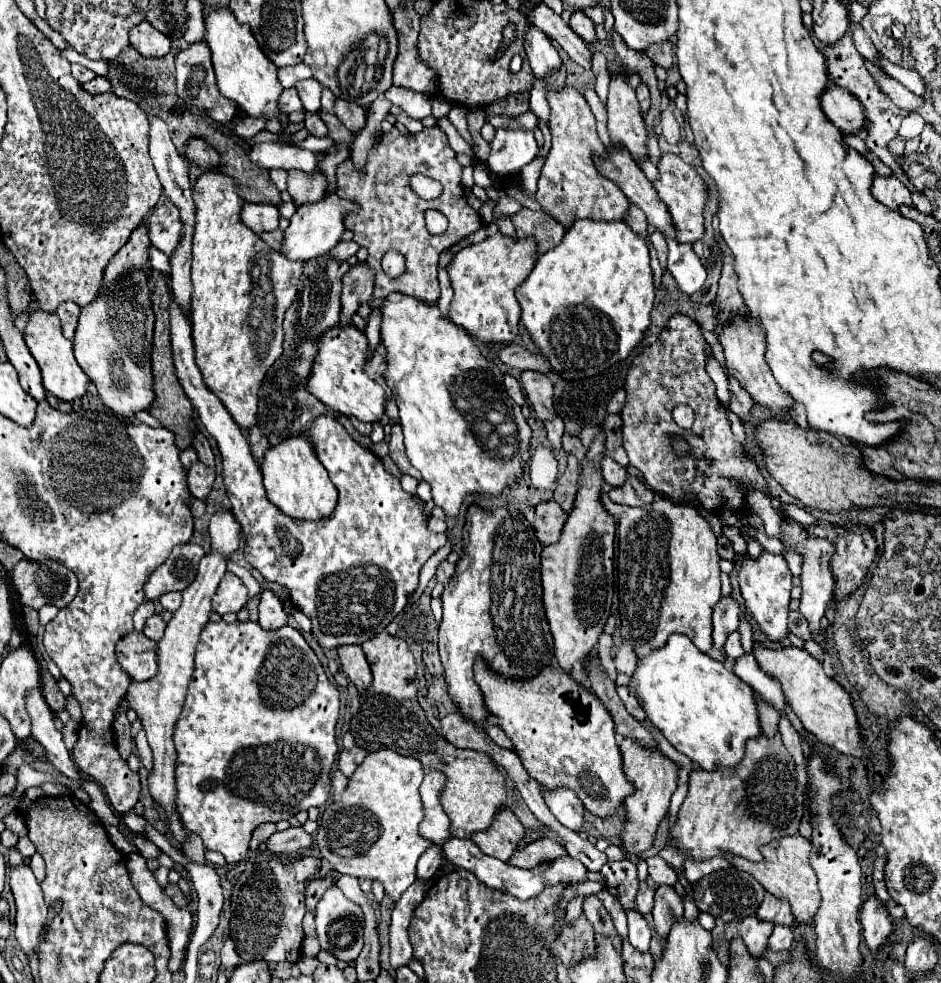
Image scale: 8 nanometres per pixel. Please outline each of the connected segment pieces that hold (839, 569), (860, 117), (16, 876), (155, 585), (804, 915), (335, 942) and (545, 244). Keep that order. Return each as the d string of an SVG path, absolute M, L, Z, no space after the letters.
M820 521L818 525L808 527L810 535L818 535L818 537L826 537L834 543L836 553L832 555L832 575L836 577L836 589L834 589L834 601L840 601L842 597L846 597L846 593L852 593L858 589L858 585L862 583L870 563L874 561L876 555L876 541L874 541L874 533L870 529L864 527L854 527L854 529L846 529L846 527L836 527L830 523Z
M828 85L828 89L820 95L820 105L824 115L842 131L842 133L856 133L864 127L864 111L862 105L856 103L844 87Z
M28 863L10 867L10 887L16 901L16 939L26 955L32 955L44 935L48 907Z
M194 543L176 545L168 559L162 565L158 565L144 583L144 595L150 601L156 601L168 591L186 589L194 581L202 557L204 549L200 545Z
M792 835L792 837L784 837L784 839L776 839L770 845L762 845L760 847L762 853L762 861L760 863L752 863L744 857L734 857L732 853L724 853L724 857L740 871L750 873L752 877L756 877L762 887L780 897L790 901L792 905L792 913L798 921L810 921L816 915L816 909L820 907L820 893L818 893L818 883L816 883L816 873L812 871L812 867L808 865L808 853L810 853L810 841L804 839L802 835Z
M332 885L316 905L316 929L320 947L340 961L356 961L364 947L364 913L360 905L350 901L336 885Z
M522 207L512 217L512 223L516 227L518 237L520 239L528 237L528 235L534 237L538 247L542 249L542 253L552 249L556 245L556 241L560 241L564 235L564 227L544 211L532 211L532 209Z

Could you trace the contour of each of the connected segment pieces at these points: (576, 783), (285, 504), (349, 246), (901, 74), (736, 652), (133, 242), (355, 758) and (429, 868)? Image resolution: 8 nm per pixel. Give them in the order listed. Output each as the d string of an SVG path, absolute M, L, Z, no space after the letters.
M478 657L474 675L488 713L498 719L498 727L514 743L514 751L528 775L540 785L552 789L564 785L572 789L584 807L598 817L610 817L614 807L622 805L624 797L632 793L632 783L620 769L620 751L610 713L570 673L558 665L548 665L534 679L508 679L494 673Z
M304 435L288 437L282 443L266 449L260 467L268 499L290 517L300 521L316 521L316 517L332 513L336 505L336 487L332 485L328 471L324 469L320 459L316 457L312 443Z
M340 241L340 243L338 243L334 249L332 249L330 257L340 259L340 261L346 261L348 257L356 255L356 251L358 251L358 245L356 245L354 241Z
M878 53L878 65L880 65L880 69L884 71L884 73L888 73L890 77L894 77L896 81L900 81L904 87L908 87L912 93L916 93L916 95L924 95L924 83L922 83L922 79L918 77L918 73L916 71L910 71L910 69L904 69L904 67L900 67L900 65L892 65L886 57L882 57L880 53Z
M736 631L736 633L730 633L730 637L726 639L724 653L726 653L726 657L730 657L730 659L738 659L738 657L744 655L744 649L742 649L742 643L740 643L740 635L738 635L738 631Z
M140 225L140 229L136 229L136 233L132 233L132 237L120 249L120 253L116 253L116 257L112 257L112 261L108 263L108 267L104 271L104 283L102 285L112 285L112 281L116 281L122 273L126 273L132 267L142 267L144 273L148 275L148 269L146 269L148 245L150 245L148 233L146 233L144 225Z
M360 747L344 749L344 751L340 753L340 757L338 757L338 769L340 769L346 777L350 777L350 775L354 773L356 765L360 765L362 757L366 757L366 751L360 749Z
M430 845L424 855L420 855L420 861L418 861L418 879L422 881L428 881L436 875L436 871L440 869L442 865L442 857L444 857L444 851L440 845Z

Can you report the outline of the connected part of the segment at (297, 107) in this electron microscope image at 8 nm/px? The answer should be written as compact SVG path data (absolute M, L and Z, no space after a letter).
M292 87L292 89L284 89L284 91L280 93L278 103L280 103L280 113L282 113L282 115L286 113L286 119L282 121L282 127L288 125L288 115L290 115L292 111L304 111L302 101L300 101L300 97L298 97L298 93L296 93L294 87Z

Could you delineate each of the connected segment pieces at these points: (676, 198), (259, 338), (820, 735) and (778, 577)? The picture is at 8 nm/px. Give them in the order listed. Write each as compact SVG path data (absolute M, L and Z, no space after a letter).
M662 153L660 161L658 161L658 179L654 183L658 197L666 203L670 215L672 215L672 223L676 229L676 239L680 243L694 243L704 235L704 205L706 205L706 185L700 179L700 175L696 173L696 169L688 163L684 163L678 155L672 153Z
M202 173L194 183L196 201L196 227L194 227L194 251L192 251L192 341L196 365L202 373L206 387L224 403L242 431L256 425L258 413L258 389L282 353L284 341L284 313L296 297L296 283L304 269L304 261L288 261L270 247L258 247L258 235L242 225L240 209L244 201L236 197L236 185L222 173Z
M754 643L754 657L766 675L776 677L780 681L786 703L798 715L802 727L808 733L812 733L820 743L834 747L844 755L852 755L852 757L868 755L866 749L862 747L862 737L850 703L850 695L824 673L822 663L818 659L814 659L808 651L798 647L768 649L762 643Z
M762 551L760 557L746 555L738 569L738 583L742 589L742 597L746 601L748 611L754 615L760 631L766 633L772 641L786 639L788 635L788 603L790 603L790 589L792 589L792 575L782 555Z

